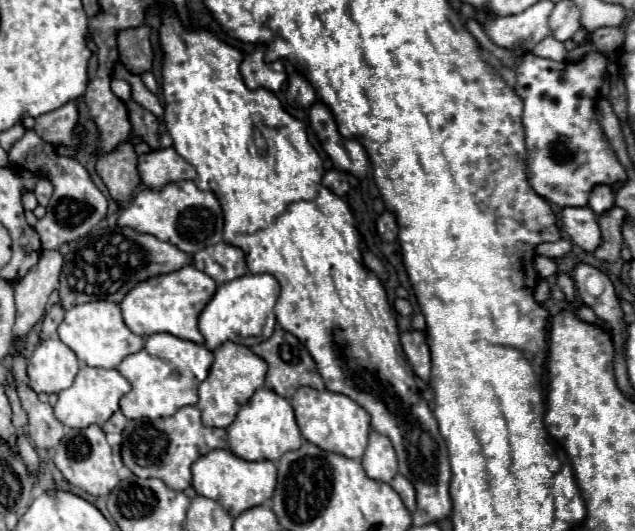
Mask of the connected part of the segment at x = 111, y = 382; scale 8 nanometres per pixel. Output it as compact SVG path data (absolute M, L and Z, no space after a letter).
M82 366L74 384L58 394L58 404L54 406L54 414L62 424L70 428L86 428L90 424L102 426L118 410L118 402L126 392L130 392L130 384L118 370Z

